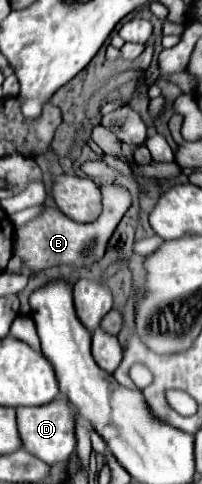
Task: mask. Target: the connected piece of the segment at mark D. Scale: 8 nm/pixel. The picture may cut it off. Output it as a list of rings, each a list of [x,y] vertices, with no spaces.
[[[62,398],[52,400],[44,406],[36,406],[36,408],[26,408],[26,406],[16,408],[16,422],[18,422],[18,434],[22,440],[22,448],[26,448],[26,452],[38,456],[46,464],[66,462],[70,454],[74,454],[76,450],[74,418],[76,418],[76,412]]]

